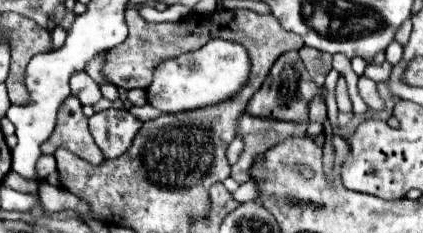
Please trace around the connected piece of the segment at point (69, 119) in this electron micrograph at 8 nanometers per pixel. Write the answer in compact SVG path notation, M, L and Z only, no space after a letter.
M73 94L67 96L61 104L57 112L57 128L53 130L51 138L43 142L41 152L53 154L57 148L71 148L73 154L93 166L99 166L105 160L87 128L87 116L83 114L83 106Z

